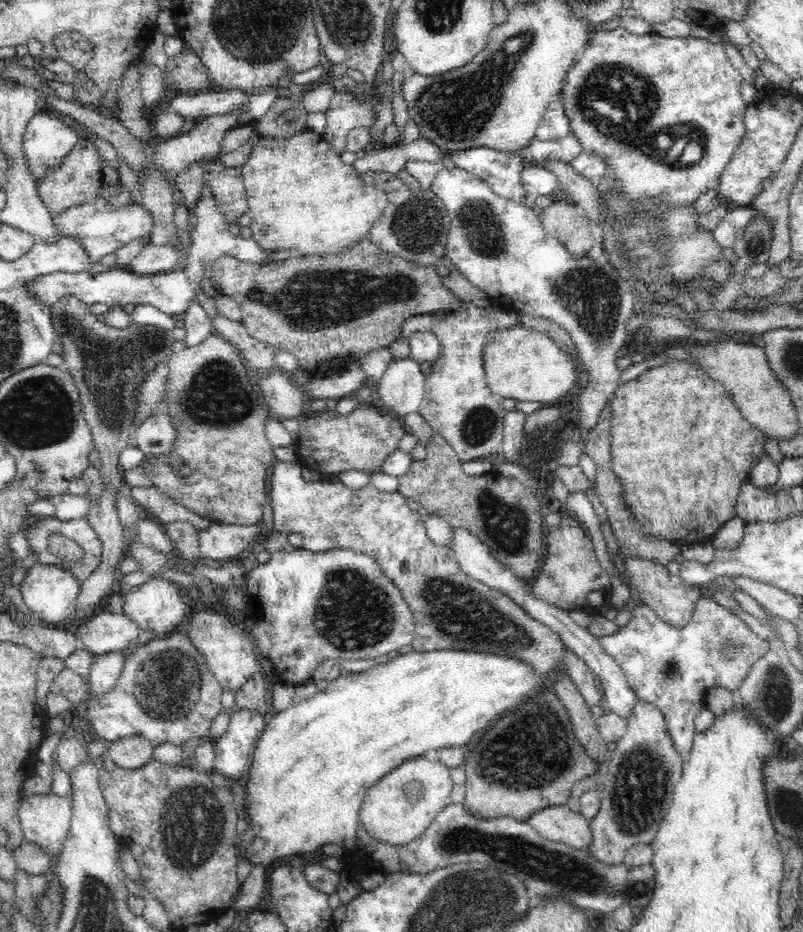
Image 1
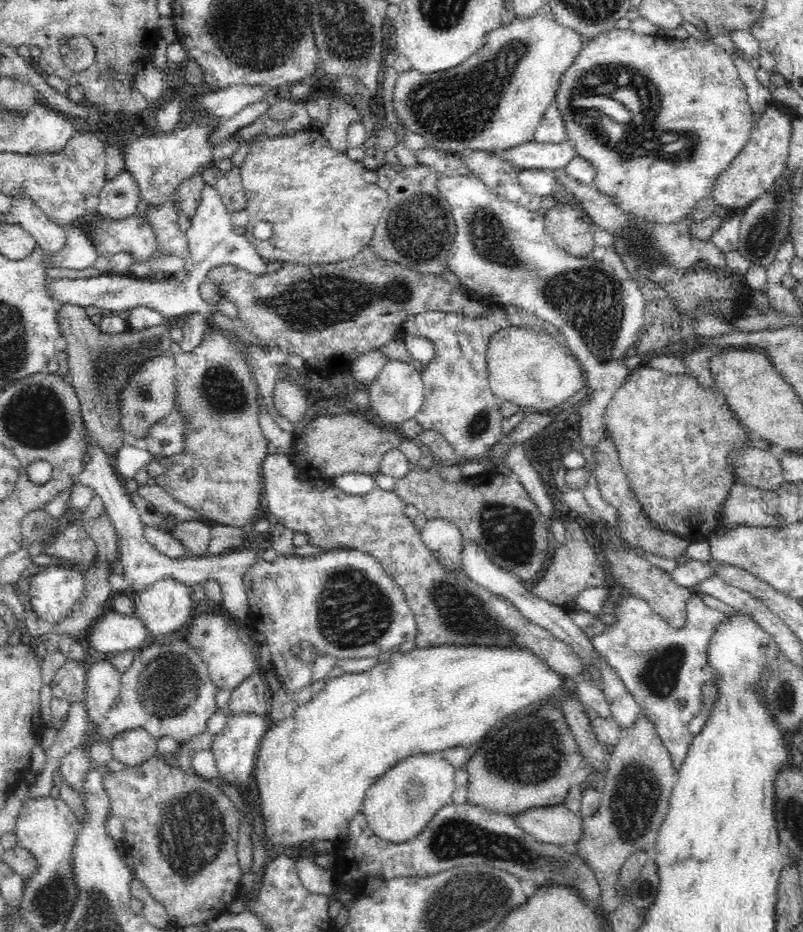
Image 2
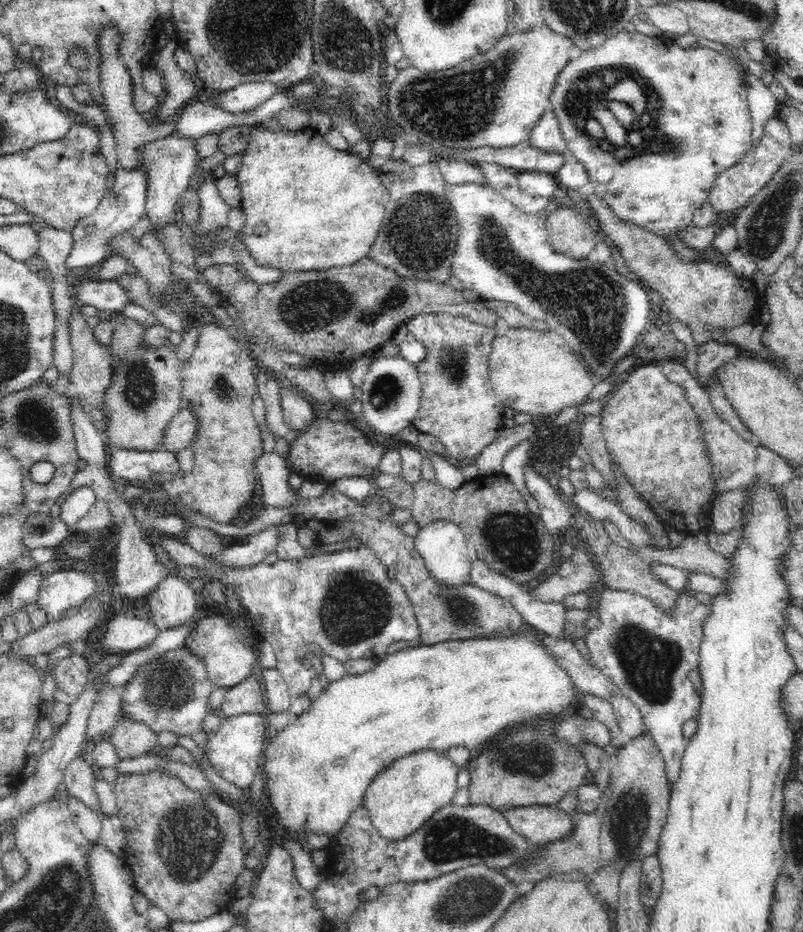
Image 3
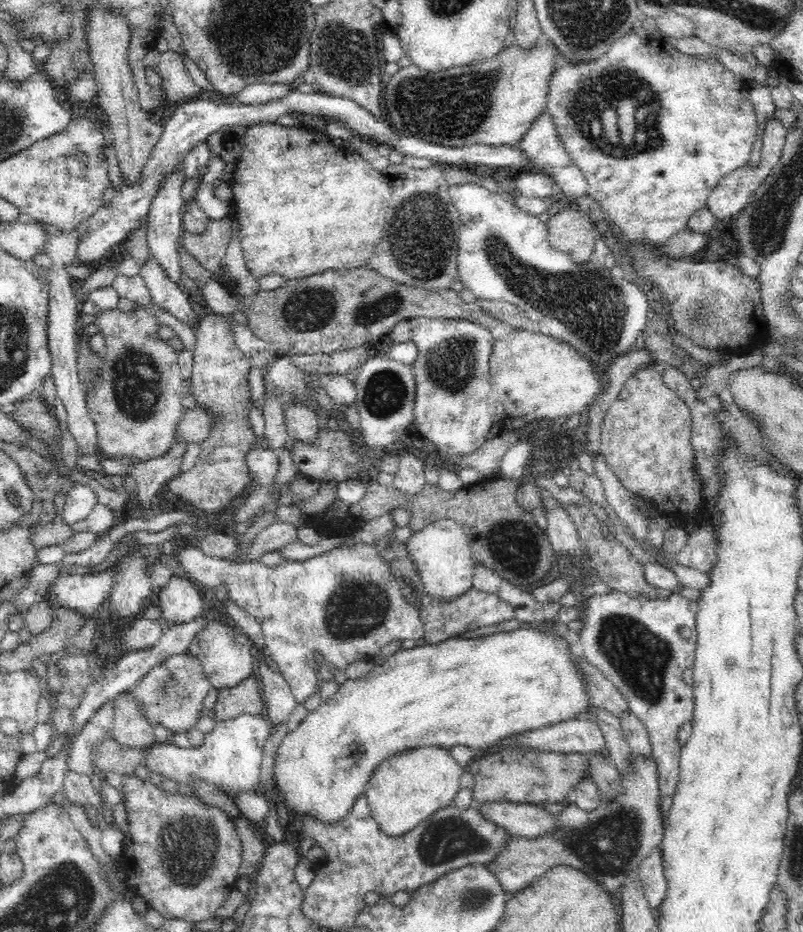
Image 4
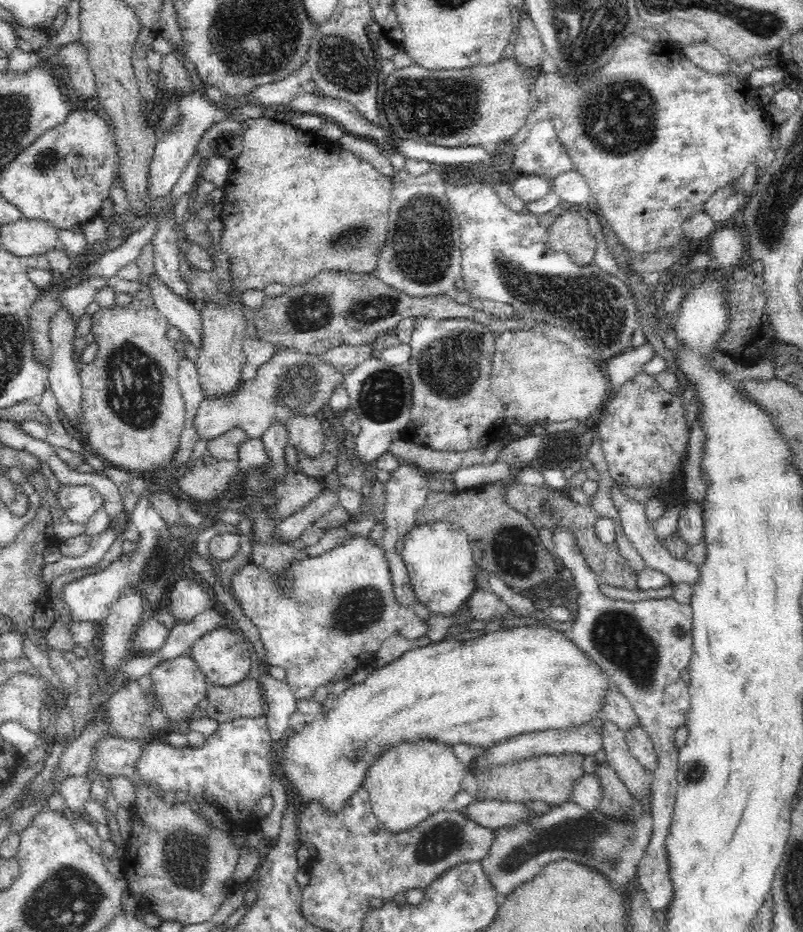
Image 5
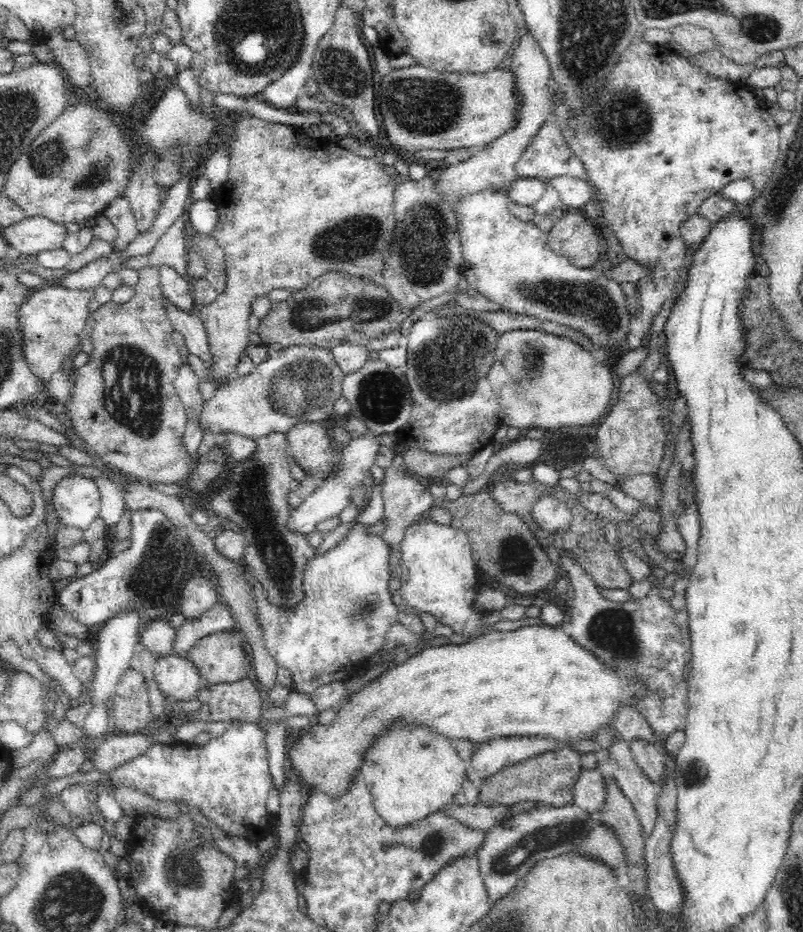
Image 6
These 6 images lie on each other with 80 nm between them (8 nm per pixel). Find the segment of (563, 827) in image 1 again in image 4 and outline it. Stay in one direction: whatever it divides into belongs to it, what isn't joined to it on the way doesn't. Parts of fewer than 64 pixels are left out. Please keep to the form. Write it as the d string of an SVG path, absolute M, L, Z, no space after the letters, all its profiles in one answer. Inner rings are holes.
M490 802L476 806L492 824L506 828L514 837L522 836L526 840L534 840L546 832L552 832L559 825L558 816L548 814L534 804Z

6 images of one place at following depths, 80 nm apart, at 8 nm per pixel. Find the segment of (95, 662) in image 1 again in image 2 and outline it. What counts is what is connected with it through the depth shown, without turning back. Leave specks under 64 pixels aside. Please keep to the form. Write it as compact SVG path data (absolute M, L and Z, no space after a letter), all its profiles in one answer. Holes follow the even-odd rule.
M109 659L92 664L87 668L87 687L85 692L87 713L92 726L106 718L114 700L118 698L121 686L121 674Z

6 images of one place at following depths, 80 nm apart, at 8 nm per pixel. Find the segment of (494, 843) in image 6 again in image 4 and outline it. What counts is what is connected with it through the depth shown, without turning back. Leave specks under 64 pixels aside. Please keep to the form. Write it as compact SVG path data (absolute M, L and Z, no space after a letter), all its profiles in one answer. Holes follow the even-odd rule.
M632 754L628 762L629 774L621 775L621 792L612 803L599 806L592 811L578 808L574 802L558 814L559 824L552 832L546 832L534 840L526 840L522 836L514 837L506 844L506 848L495 856L486 866L493 872L506 892L515 893L533 883L539 876L558 865L568 865L596 879L610 895L616 895L626 876L639 866L650 855L650 852L661 846L665 832L660 809L660 786L658 785L658 766L652 756Z

